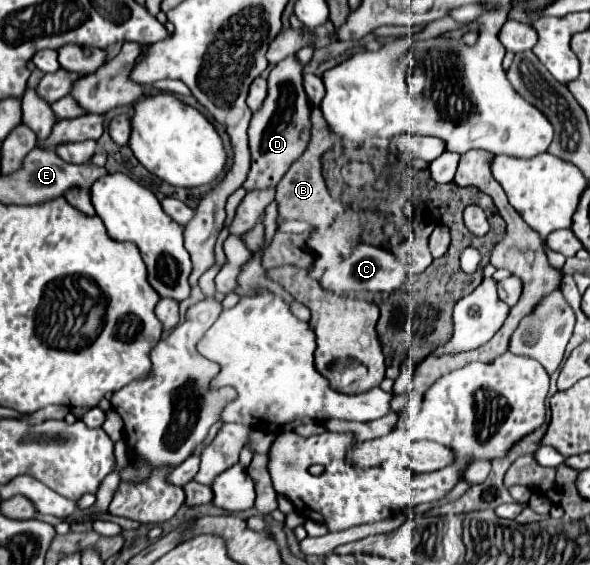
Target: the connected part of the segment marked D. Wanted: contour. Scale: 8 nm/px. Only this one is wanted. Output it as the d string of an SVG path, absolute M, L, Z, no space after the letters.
M286 58L278 62L268 76L268 96L264 106L252 114L248 138L250 138L250 156L252 168L244 182L244 188L250 190L266 190L280 182L286 166L290 166L296 158L302 156L304 148L310 142L310 102L302 88L302 64L296 58Z

